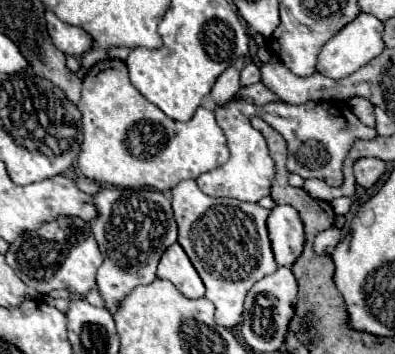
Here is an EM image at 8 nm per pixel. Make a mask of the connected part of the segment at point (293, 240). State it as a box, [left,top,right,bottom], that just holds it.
[267,205,305,267]

